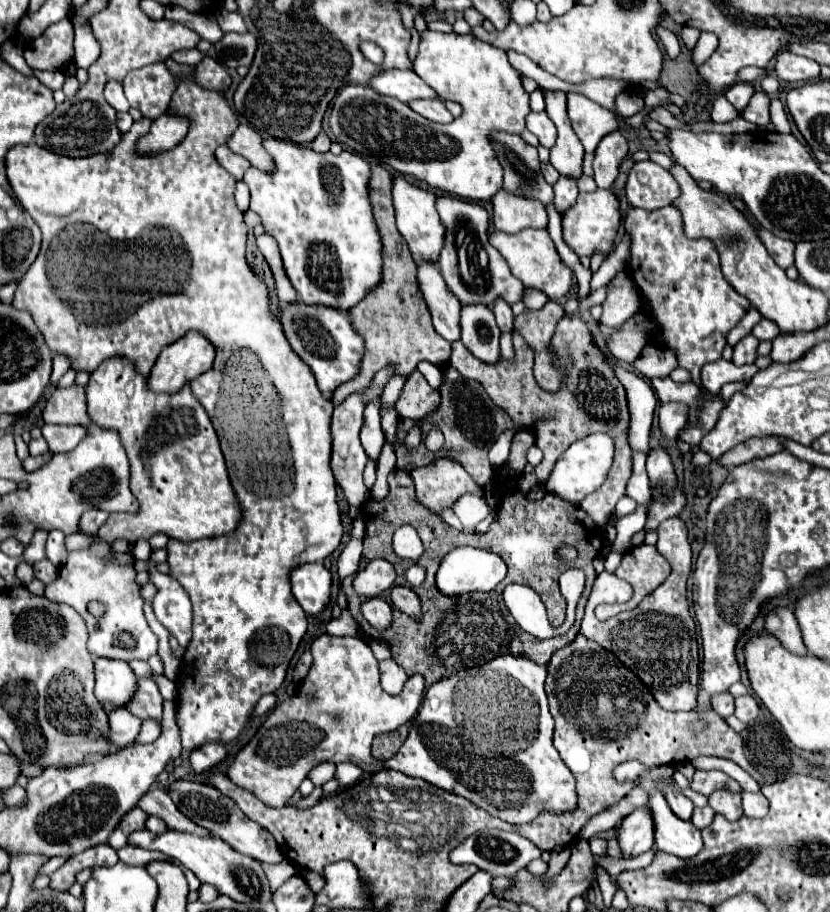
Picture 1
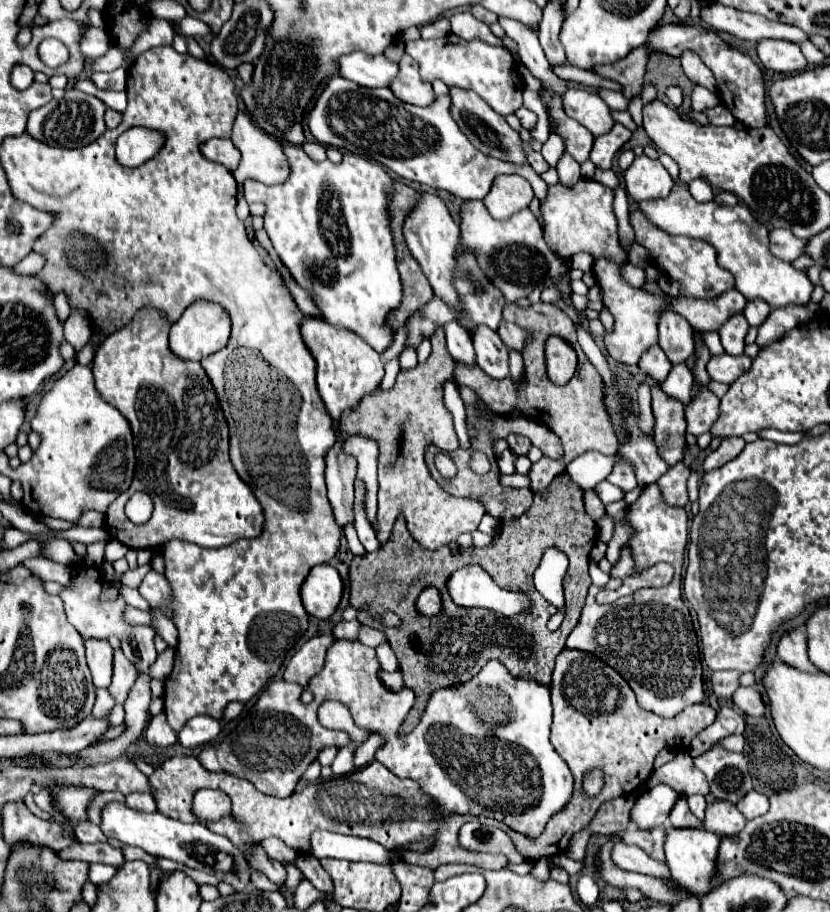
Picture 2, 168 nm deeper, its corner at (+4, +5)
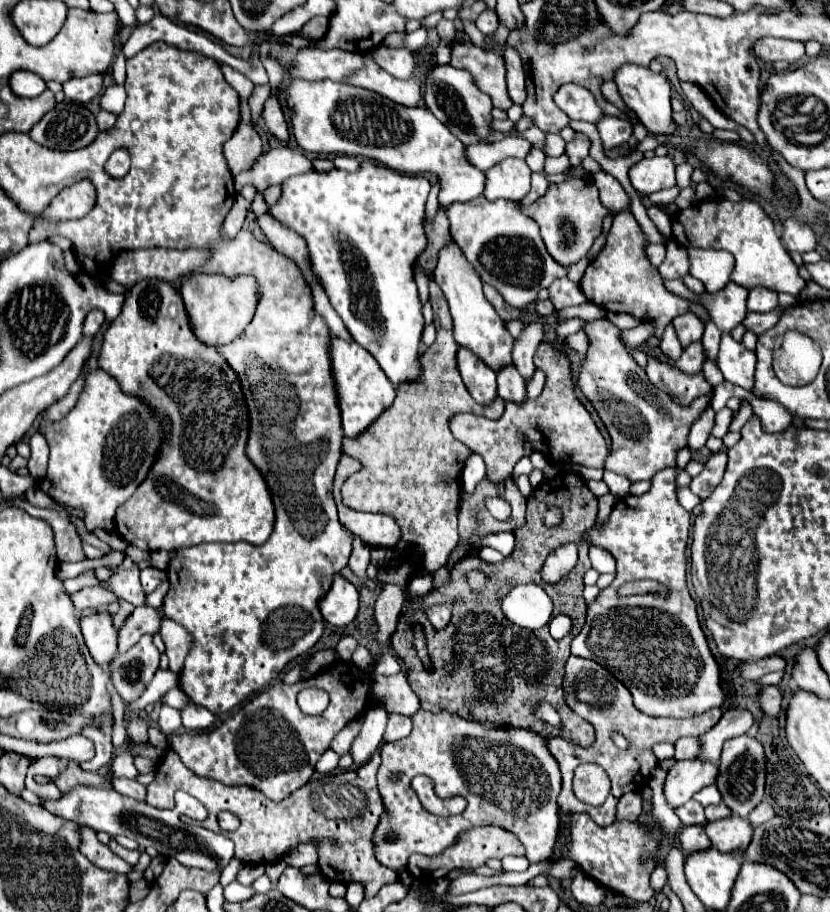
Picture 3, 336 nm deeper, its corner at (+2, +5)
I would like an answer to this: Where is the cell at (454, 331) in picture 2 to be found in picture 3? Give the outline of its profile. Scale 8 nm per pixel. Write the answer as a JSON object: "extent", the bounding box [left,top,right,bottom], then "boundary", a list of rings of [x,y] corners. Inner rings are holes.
{"extent":[456,347,496,405],"boundary":[[[458,347],[456,361],[462,381],[472,397],[482,405],[492,403],[496,397],[496,373],[488,369],[488,365],[484,365],[484,361],[480,361],[470,349],[464,347]]]}

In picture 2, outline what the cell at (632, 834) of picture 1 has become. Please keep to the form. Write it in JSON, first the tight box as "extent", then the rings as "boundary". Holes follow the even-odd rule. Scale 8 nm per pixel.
{"extent":[630,783,680,829],"boundary":[[[658,783],[656,787],[644,791],[634,805],[634,813],[630,819],[640,829],[654,829],[668,823],[668,815],[674,807],[674,801],[678,801],[680,793],[672,789],[668,783]]]}

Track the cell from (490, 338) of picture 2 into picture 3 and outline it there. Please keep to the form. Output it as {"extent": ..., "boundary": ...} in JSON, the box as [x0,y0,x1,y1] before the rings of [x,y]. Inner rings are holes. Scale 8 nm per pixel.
{"extent":[496,365,526,401],"boundary":[[[504,365],[504,369],[500,369],[500,373],[496,373],[498,379],[498,395],[502,399],[510,399],[510,401],[524,401],[526,389],[524,389],[524,377],[520,377],[520,373],[516,373],[514,365]]]}

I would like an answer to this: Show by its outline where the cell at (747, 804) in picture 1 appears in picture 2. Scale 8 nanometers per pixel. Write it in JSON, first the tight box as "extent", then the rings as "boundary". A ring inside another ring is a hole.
{"extent":[738,791,770,819],"boundary":[[[750,791],[742,801],[738,801],[738,811],[746,817],[746,819],[754,819],[754,817],[760,817],[768,811],[770,803],[768,803],[768,797],[762,795],[762,793],[756,793],[756,791]]]}

